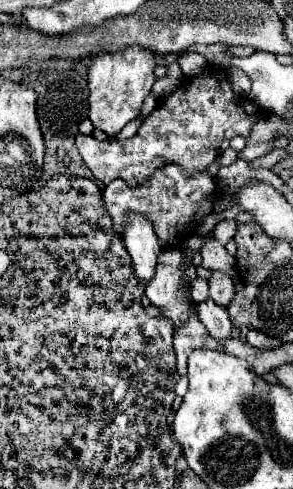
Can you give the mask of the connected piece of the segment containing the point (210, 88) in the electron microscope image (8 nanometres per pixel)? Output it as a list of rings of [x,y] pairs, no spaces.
[[[207,66],[199,76],[189,78],[169,98],[165,98],[163,104],[145,118],[133,138],[99,142],[93,136],[77,134],[77,148],[85,166],[105,186],[117,178],[127,180],[131,186],[141,186],[167,164],[179,164],[187,174],[203,172],[213,164],[221,140],[233,136],[247,138],[261,116],[261,108],[255,108],[247,97],[233,92],[225,70]]]

